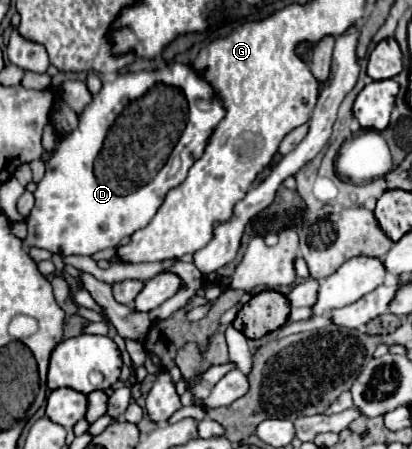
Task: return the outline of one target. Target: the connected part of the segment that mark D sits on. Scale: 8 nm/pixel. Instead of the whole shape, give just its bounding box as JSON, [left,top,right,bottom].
[23,63,225,257]

